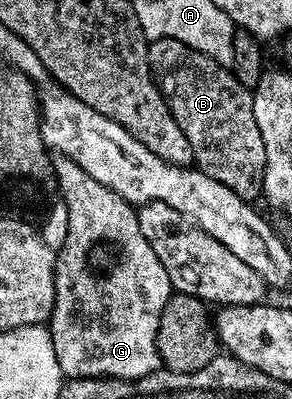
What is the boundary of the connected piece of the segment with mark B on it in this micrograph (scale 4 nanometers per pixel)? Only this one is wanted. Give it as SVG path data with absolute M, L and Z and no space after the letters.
M176 39L151 40L148 66L174 121L190 141L195 166L238 197L259 200L264 194L266 145L262 145L262 133L254 121L252 91L242 86L229 68Z

